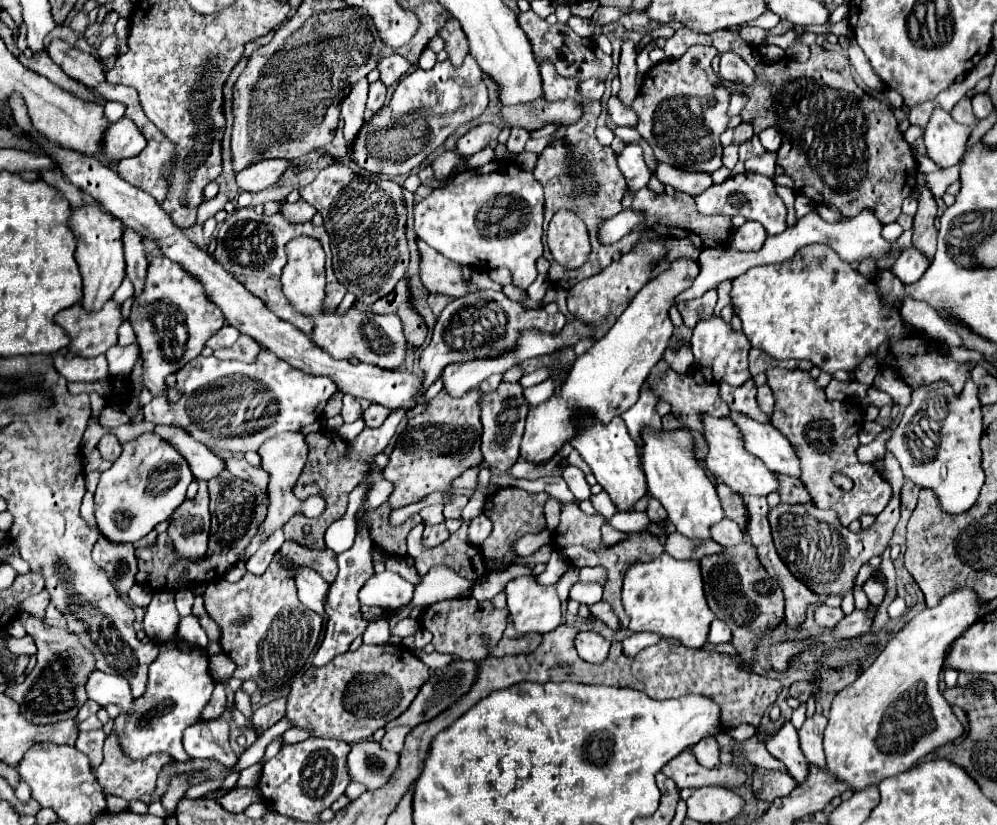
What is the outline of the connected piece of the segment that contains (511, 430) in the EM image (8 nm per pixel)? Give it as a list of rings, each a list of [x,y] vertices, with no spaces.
[[[502,381],[496,391],[482,393],[478,405],[480,405],[480,421],[482,421],[482,427],[484,427],[484,433],[482,433],[484,461],[494,471],[504,473],[520,457],[520,439],[522,439],[522,433],[524,433],[524,421],[526,421],[526,413],[528,413],[524,389],[522,389],[520,383]]]

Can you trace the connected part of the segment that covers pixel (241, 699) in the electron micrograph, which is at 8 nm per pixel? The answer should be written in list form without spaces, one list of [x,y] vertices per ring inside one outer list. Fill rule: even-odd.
[[[238,689],[238,691],[236,691],[236,707],[238,707],[238,711],[242,711],[242,713],[248,717],[248,727],[252,727],[252,729],[254,729],[254,725],[252,725],[252,721],[250,721],[250,717],[252,717],[250,695],[248,695],[248,693],[244,693],[242,689]]]

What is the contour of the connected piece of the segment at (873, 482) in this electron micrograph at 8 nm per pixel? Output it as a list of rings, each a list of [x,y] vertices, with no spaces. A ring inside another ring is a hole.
[[[768,369],[766,385],[772,389],[776,405],[770,423],[792,443],[802,465],[802,483],[806,485],[812,501],[818,509],[834,509],[844,527],[862,515],[878,515],[892,497],[890,483],[880,477],[870,463],[860,463],[856,457],[858,431],[862,417],[862,405],[858,401],[828,401],[824,391],[816,387],[816,381],[806,371]],[[852,405],[852,421],[850,421]],[[840,471],[854,481],[850,493],[842,493],[832,485],[832,473]]]

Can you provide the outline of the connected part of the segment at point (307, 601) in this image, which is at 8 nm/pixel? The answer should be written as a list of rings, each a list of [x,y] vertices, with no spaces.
[[[300,569],[296,573],[296,585],[298,585],[298,597],[300,597],[300,601],[308,609],[312,609],[314,613],[318,613],[318,615],[324,617],[326,615],[324,601],[326,601],[330,585],[318,573],[312,573],[312,569]]]

